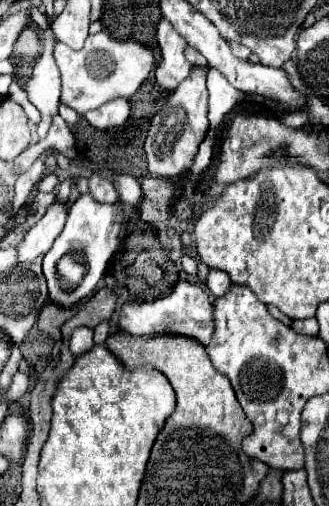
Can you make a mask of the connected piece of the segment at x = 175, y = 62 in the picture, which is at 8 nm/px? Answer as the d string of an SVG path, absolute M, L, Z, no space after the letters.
M160 19L158 31L156 31L156 41L158 41L160 53L162 53L162 59L156 67L156 83L166 91L174 91L180 85L180 81L184 81L188 77L188 71L192 67L184 59L186 39L182 35L178 35L176 29L166 19Z

